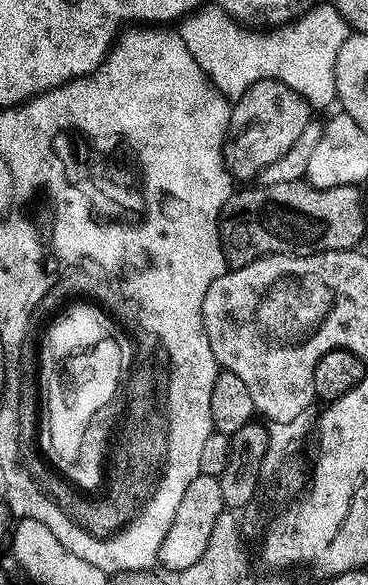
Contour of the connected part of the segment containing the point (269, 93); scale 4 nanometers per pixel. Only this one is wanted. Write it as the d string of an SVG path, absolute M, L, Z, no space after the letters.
M260 79L252 83L232 104L229 134L225 136L225 166L234 180L254 180L271 161L277 161L295 145L299 133L311 122L309 103L295 89L279 79Z

